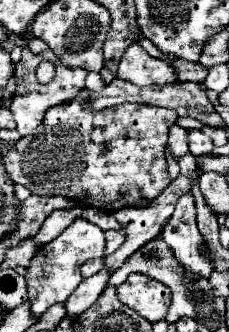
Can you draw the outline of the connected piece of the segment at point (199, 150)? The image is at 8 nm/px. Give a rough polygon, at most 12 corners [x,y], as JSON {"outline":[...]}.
{"outline":[[189,129],[189,151],[209,155],[213,151],[209,137],[197,137],[197,129]]}

